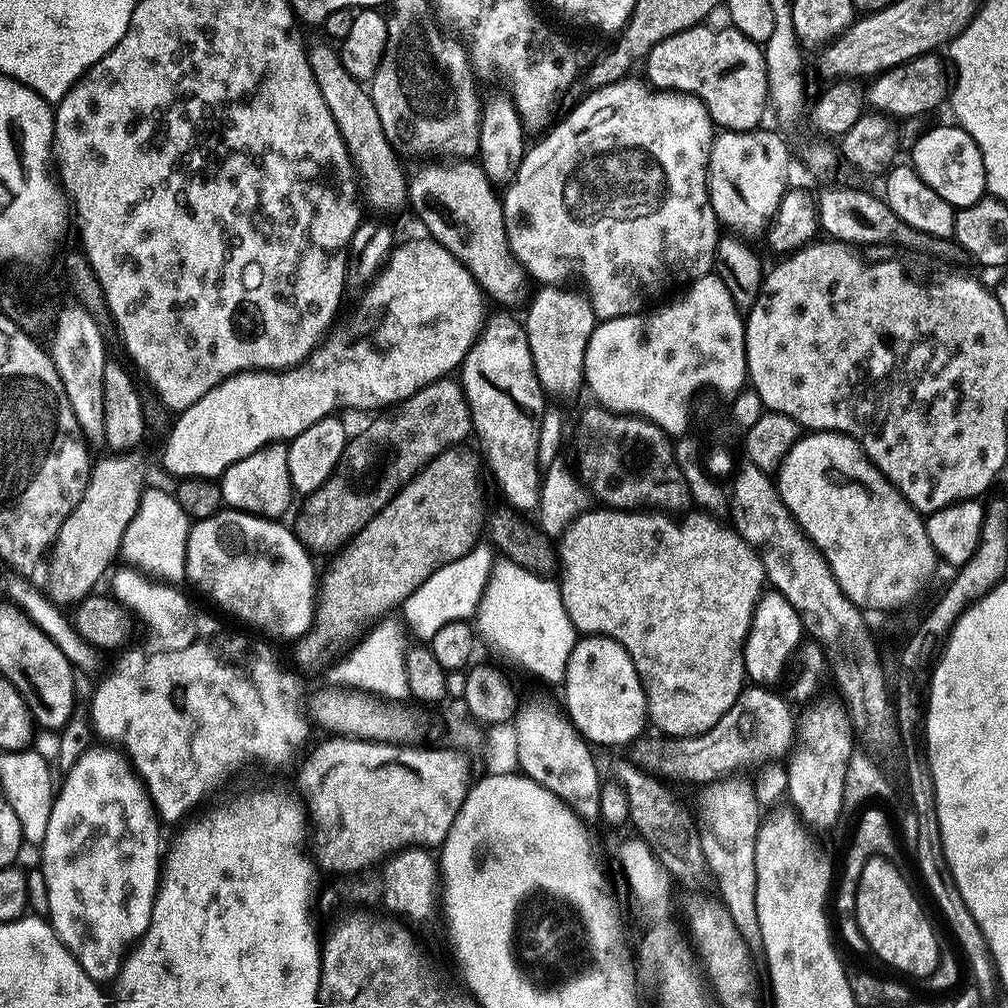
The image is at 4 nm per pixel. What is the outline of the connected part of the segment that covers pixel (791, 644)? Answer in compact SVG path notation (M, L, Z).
M775 590L765 591L756 604L752 615L752 626L748 631L748 641L744 644L744 674L753 685L776 686L784 676L788 659L796 652L806 625L800 616L786 602L784 595Z

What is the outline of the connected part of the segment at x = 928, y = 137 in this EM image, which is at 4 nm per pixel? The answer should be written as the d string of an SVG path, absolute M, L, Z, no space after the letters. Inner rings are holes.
M949 124L922 133L912 148L910 163L922 182L926 182L930 190L934 190L934 194L946 198L946 202L959 210L974 206L974 202L984 199L988 183L980 147L976 145L974 138L970 138L970 134L966 134L964 128Z

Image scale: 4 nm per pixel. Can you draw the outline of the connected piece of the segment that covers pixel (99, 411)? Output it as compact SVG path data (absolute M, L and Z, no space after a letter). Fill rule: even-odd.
M71 307L62 310L60 308L55 313L55 321L50 328L52 341L46 344L46 351L58 370L58 378L62 378L70 410L74 410L74 418L78 418L85 439L100 442L104 439L106 426L106 398L102 394L102 370L106 353L104 353L104 336L100 333L103 332L102 326L84 308Z

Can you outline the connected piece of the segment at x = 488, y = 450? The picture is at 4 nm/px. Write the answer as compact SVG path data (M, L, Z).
M498 316L485 325L476 344L466 354L464 363L458 369L458 382L464 390L464 397L470 406L472 426L475 435L480 435L488 468L500 487L506 504L520 514L535 513L540 506L540 481L542 467L538 458L540 419L546 405L546 393L534 368L530 354L530 342L524 333L523 323L512 316Z

